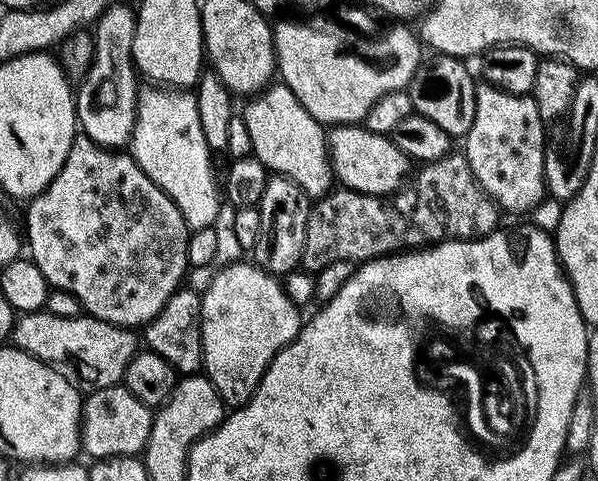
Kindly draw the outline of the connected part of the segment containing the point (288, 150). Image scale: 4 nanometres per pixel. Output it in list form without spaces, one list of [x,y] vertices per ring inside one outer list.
[[[283,82],[270,83],[269,87],[256,93],[246,104],[249,105],[243,109],[243,115],[247,122],[247,134],[251,134],[252,155],[257,156],[259,162],[263,162],[263,166],[268,168],[270,173],[286,176],[287,179],[296,182],[310,198],[326,195],[334,187],[335,177],[333,163],[329,161],[327,132],[321,123],[311,118],[307,110],[303,110],[299,98],[295,98],[295,94],[291,94],[291,90]]]

